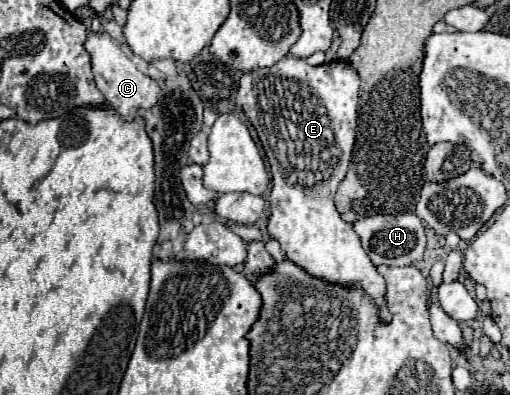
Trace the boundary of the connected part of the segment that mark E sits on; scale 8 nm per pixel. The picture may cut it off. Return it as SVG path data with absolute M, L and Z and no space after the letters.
M288 55L272 67L244 73L238 83L236 105L242 107L256 127L270 161L270 237L276 239L286 257L308 275L346 289L360 285L378 307L378 319L388 323L392 315L384 305L384 279L362 249L360 237L352 225L342 221L334 205L334 193L352 157L358 119L358 87L360 75L346 61L312 67L304 59Z

